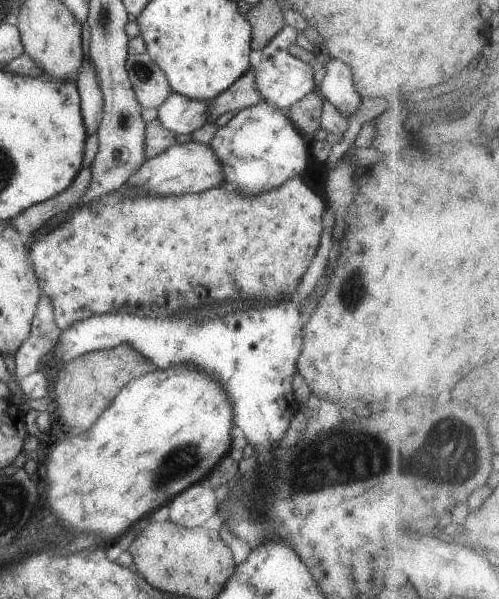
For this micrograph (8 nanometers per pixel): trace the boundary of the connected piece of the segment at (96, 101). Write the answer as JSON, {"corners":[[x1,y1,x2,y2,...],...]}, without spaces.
{"corners":[[85,57,74,80,80,94,80,107,88,134,98,130,103,111,104,96,95,65]]}

